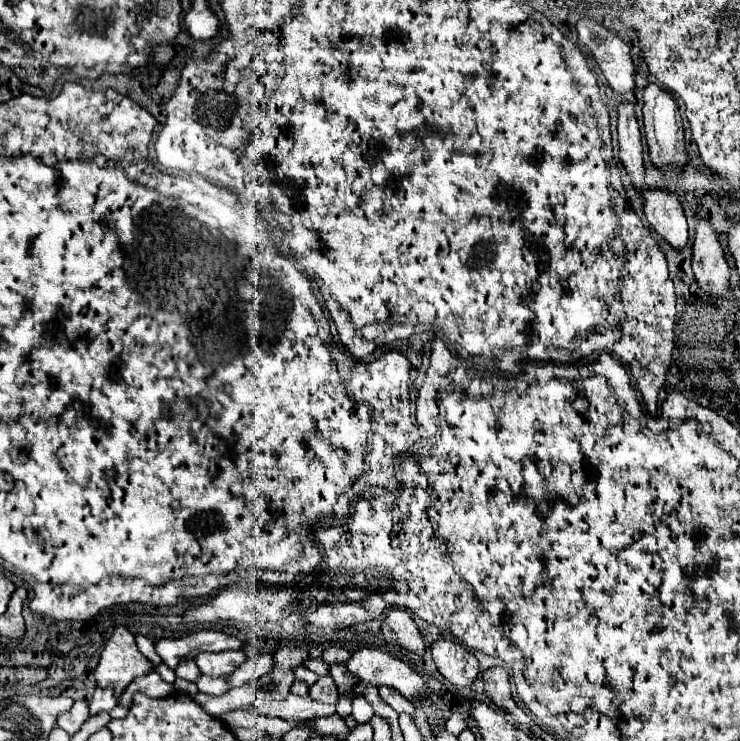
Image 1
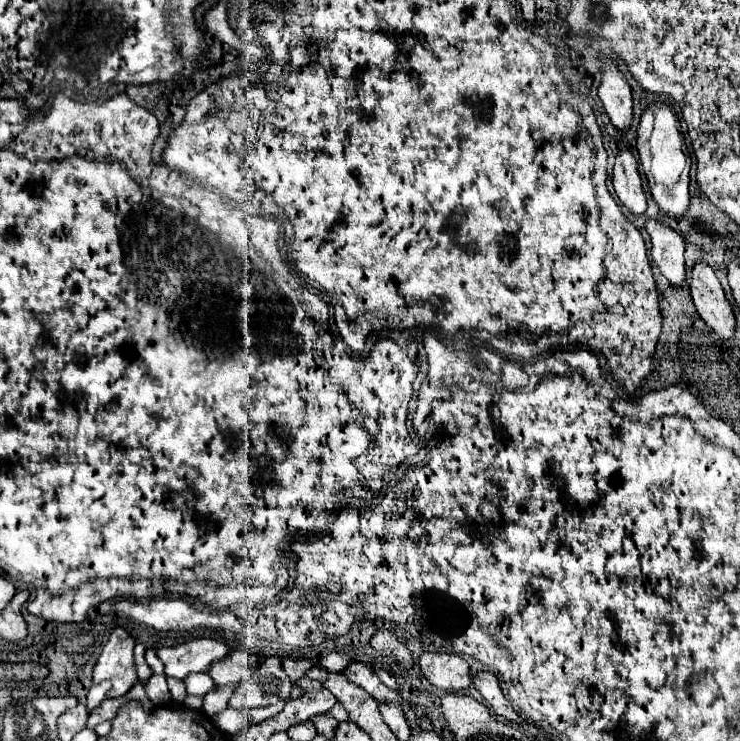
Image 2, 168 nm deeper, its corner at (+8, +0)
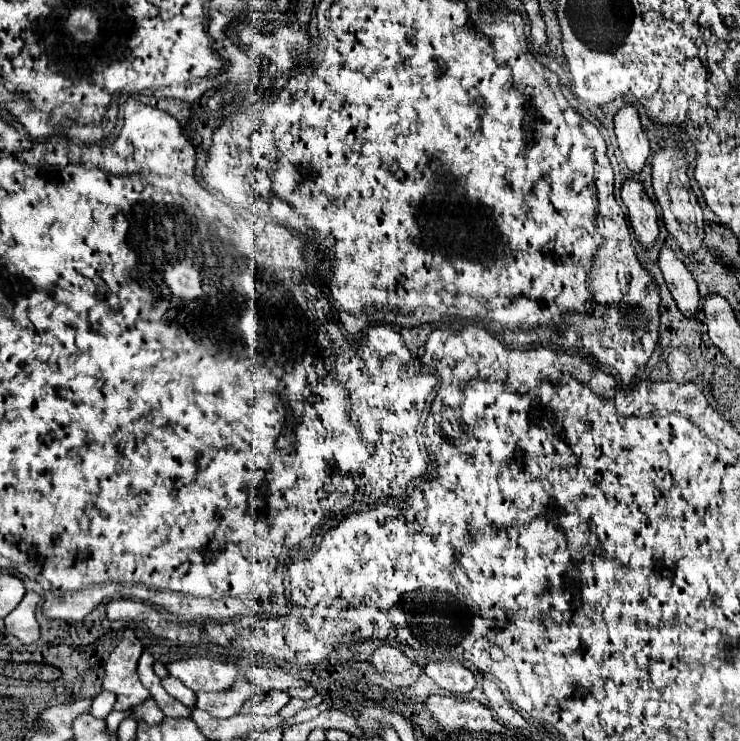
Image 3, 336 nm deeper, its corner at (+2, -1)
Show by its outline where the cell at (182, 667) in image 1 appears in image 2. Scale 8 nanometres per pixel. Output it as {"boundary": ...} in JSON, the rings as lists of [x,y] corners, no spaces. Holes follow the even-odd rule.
{"boundary":[[[199,673],[199,675],[189,675],[185,679],[185,687],[189,695],[195,697],[205,697],[209,691],[215,689],[215,681],[207,675],[207,673]]]}

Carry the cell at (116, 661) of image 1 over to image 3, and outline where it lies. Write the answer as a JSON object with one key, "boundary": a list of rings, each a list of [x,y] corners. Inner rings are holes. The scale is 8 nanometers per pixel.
{"boundary":[[[127,628],[123,640],[115,646],[109,660],[105,662],[103,690],[109,690],[117,696],[115,710],[129,710],[131,706],[141,704],[149,696],[147,688],[139,682],[139,676],[135,674],[141,652],[141,640],[133,634],[133,630]]]}

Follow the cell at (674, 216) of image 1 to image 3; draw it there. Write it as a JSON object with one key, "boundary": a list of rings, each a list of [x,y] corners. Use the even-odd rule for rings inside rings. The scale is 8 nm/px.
{"boundary":[[[663,244],[659,250],[659,268],[663,272],[667,288],[671,290],[679,310],[685,316],[693,318],[699,310],[697,282],[693,274],[687,270],[687,266],[675,256],[675,250],[671,250],[671,246],[667,244]]]}

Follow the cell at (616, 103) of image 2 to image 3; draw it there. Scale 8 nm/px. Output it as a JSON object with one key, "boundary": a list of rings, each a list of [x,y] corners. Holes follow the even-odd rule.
{"boundary":[[[625,104],[621,110],[617,110],[613,122],[617,144],[627,168],[631,172],[641,172],[643,164],[649,158],[649,140],[643,134],[643,126],[635,106]]]}

